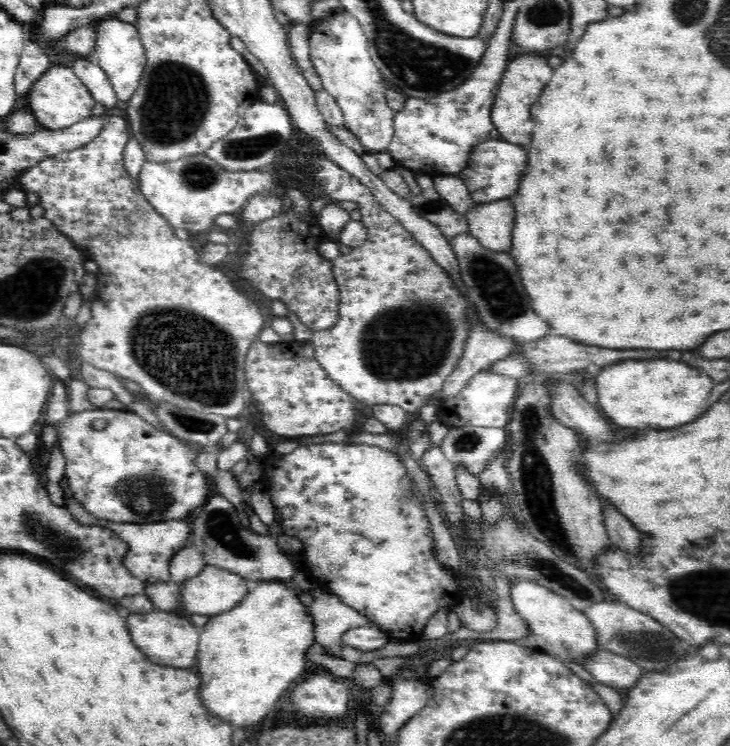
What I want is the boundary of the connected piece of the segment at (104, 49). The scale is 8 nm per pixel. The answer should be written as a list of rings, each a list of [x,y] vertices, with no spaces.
[[[104,18],[94,24],[96,29],[96,44],[93,58],[105,72],[114,87],[120,101],[126,103],[135,94],[140,85],[147,63],[145,48],[136,30],[136,25],[124,22],[118,18]]]

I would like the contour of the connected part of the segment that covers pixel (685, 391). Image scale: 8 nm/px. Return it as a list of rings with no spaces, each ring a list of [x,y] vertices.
[[[654,358],[628,360],[628,364],[604,368],[604,372],[595,376],[595,389],[602,412],[618,426],[660,430],[688,424],[702,416],[712,404],[708,398],[714,390],[714,380],[684,362]]]

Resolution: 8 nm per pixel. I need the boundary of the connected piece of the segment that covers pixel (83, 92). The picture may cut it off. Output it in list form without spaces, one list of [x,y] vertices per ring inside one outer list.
[[[66,65],[51,66],[30,89],[25,102],[28,103],[38,123],[44,128],[55,131],[71,127],[82,119],[90,117],[92,108],[96,106],[96,99],[92,97],[92,93],[80,78],[76,77],[74,69]]]

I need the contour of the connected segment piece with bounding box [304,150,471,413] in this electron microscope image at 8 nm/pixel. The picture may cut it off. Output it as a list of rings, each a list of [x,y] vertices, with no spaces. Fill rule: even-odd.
[[[307,150],[304,153],[314,161],[312,181],[319,185],[319,191],[333,203],[341,200],[355,202],[362,216],[360,221],[367,228],[366,242],[359,249],[335,258],[332,273],[340,288],[339,320],[330,330],[312,332],[313,354],[328,378],[349,398],[377,407],[392,404],[406,412],[420,411],[433,394],[442,390],[444,381],[460,364],[471,334],[466,317],[469,300],[424,246],[375,199],[367,185],[325,155],[311,156]]]

